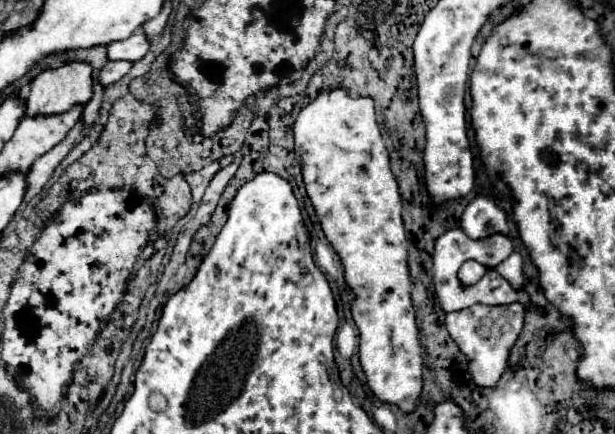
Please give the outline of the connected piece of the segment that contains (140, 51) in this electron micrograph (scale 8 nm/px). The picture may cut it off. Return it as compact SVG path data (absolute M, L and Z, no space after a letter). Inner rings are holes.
M136 29L128 39L124 41L114 41L108 45L108 59L118 61L118 59L126 59L126 61L138 61L142 59L150 49L150 41L144 33L144 29Z

